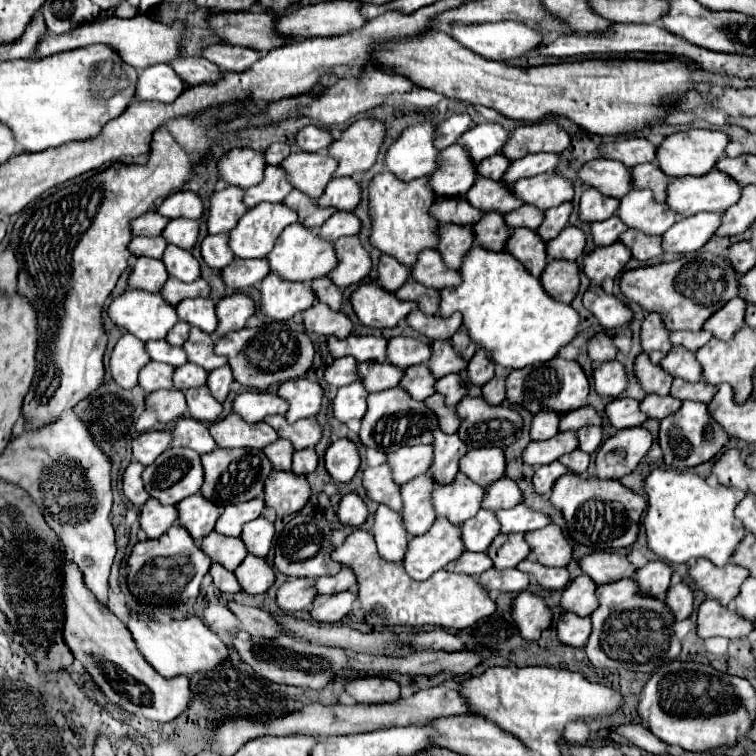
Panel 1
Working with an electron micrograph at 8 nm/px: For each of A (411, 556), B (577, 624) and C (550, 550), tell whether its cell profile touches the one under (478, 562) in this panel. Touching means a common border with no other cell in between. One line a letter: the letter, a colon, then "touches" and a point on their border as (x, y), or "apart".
A: touches (454, 560)
B: apart
C: apart

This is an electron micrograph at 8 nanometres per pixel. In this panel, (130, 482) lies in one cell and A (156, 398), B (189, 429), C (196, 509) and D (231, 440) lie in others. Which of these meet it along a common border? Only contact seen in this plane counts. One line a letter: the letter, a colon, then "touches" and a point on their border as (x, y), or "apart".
A: apart
B: apart
C: apart
D: apart

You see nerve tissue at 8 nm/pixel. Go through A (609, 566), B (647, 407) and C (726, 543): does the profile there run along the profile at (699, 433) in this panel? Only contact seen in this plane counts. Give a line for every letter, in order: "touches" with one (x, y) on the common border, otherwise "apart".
A: apart
B: touches (673, 412)
C: touches (677, 468)

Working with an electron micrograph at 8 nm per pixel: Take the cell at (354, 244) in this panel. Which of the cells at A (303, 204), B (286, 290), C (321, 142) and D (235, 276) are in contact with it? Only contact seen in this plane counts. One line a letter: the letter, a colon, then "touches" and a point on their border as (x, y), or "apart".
A: apart
B: apart
C: apart
D: apart

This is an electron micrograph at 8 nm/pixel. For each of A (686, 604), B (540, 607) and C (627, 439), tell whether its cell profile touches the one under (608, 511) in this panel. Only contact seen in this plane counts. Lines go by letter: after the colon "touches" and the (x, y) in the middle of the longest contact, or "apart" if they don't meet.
A: apart
B: apart
C: touches (608, 478)

